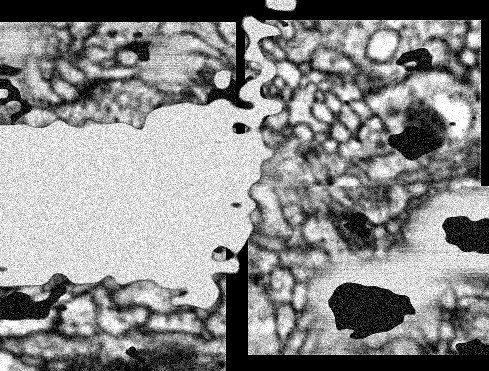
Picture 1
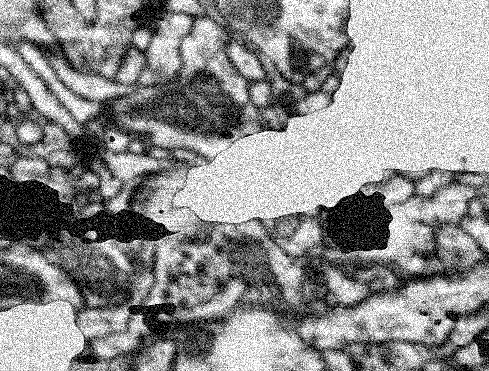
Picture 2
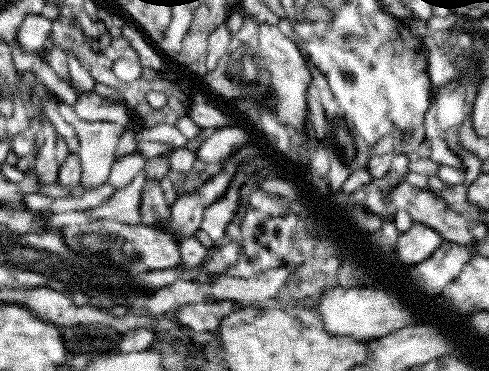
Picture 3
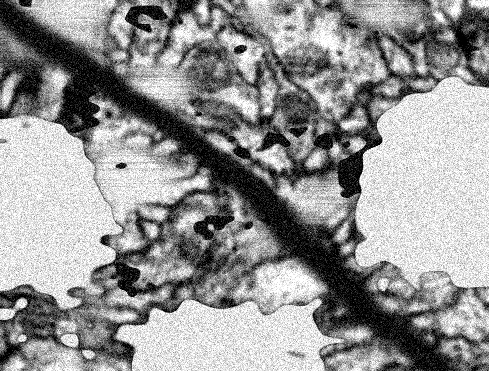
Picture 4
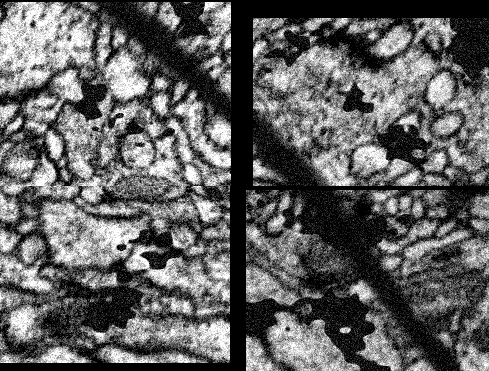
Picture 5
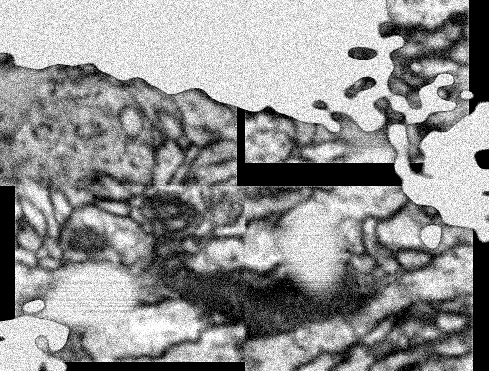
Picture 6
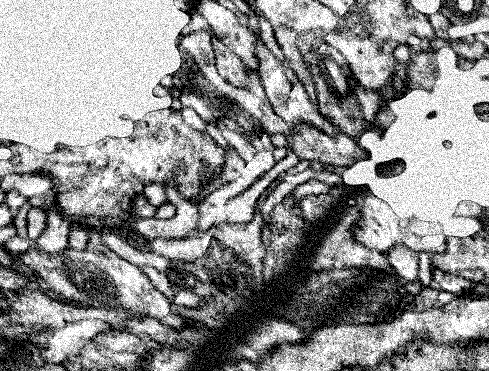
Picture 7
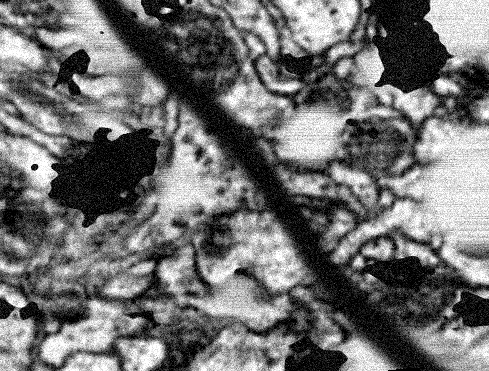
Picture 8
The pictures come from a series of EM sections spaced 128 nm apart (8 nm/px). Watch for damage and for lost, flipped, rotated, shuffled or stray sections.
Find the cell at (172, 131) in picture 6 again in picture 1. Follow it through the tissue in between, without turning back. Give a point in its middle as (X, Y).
(281, 285)

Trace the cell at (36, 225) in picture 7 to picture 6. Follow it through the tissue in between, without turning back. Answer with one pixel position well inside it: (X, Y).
(38, 222)

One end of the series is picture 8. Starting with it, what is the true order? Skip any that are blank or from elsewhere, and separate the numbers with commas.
8, 2, 3, 4, 7, 6, 1, 5

